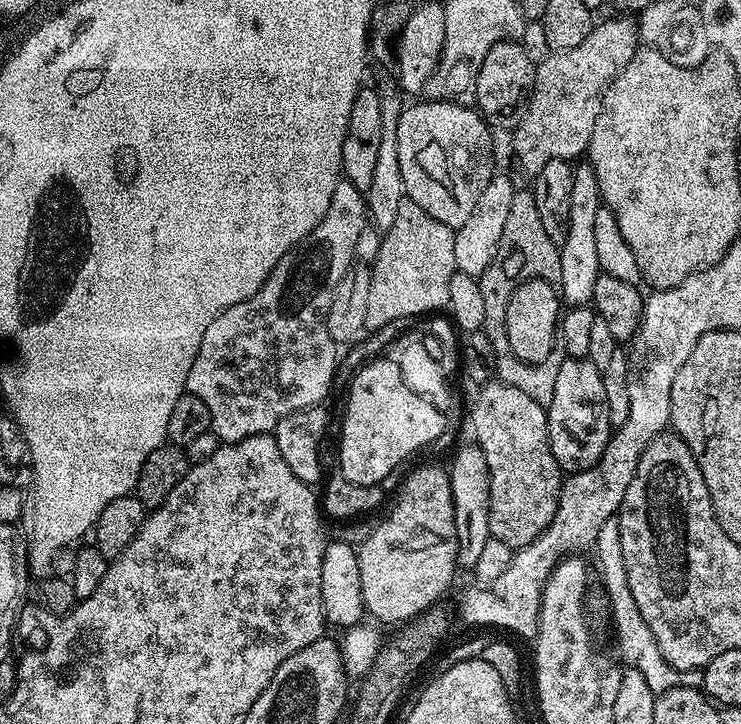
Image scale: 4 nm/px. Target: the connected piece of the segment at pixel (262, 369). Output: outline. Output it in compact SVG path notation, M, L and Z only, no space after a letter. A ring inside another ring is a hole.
M341 178L334 190L330 210L326 210L322 222L318 222L318 226L314 226L312 233L300 244L294 245L281 258L278 266L274 266L274 270L266 278L266 282L250 298L246 298L246 302L238 302L234 306L230 306L230 310L226 310L218 318L214 318L214 322L210 322L210 326L206 326L206 334L202 334L202 346L190 366L187 391L191 395L202 398L202 402L206 402L206 410L210 410L211 431L216 433L221 442L237 444L242 438L275 433L278 422L282 422L282 418L286 418L286 414L294 414L303 408L325 403L324 399L327 398L328 391L332 388L332 379L336 376L336 352L338 352L337 344L333 342L326 330L326 318L330 310L330 302L334 298L334 290L338 290L338 282L342 282L342 278L348 273L348 269L353 267L358 234L361 234L364 228L369 227L369 224L370 217L365 193L358 191L348 180Z

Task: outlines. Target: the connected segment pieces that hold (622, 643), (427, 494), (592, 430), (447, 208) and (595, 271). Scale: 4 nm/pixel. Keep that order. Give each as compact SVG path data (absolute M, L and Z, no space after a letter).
M612 517L602 524L598 532L598 538L594 545L594 553L598 558L598 564L602 572L604 588L608 596L614 630L616 632L616 644L618 654L625 665L636 667L646 679L646 684L656 695L660 695L668 689L679 685L680 680L664 658L657 644L653 641L648 628L645 626L645 619L638 610L637 602L630 592L629 579L626 578L625 558L622 553L621 530L619 519Z
M424 464L416 468L404 480L400 497L392 508L392 513L381 524L373 527L370 538L358 548L358 571L362 578L362 602L364 611L373 621L381 625L403 626L420 617L433 606L439 605L444 591L452 584L458 573L456 551L458 542L454 534L454 498L450 494L450 478L443 467Z
M566 358L558 366L554 398L547 404L548 441L561 473L581 472L602 458L614 429L607 418L607 400L601 373L590 359Z
M421 99L420 104L412 104L403 109L398 118L396 141L398 142L398 166L402 166L404 195L413 200L430 218L438 218L453 230L464 225L466 218L474 214L478 197L486 190L486 182L494 175L492 168L493 129L475 107L441 100Z
M577 163L572 170L574 186L570 190L570 222L566 242L559 245L562 258L562 278L558 281L558 291L563 303L568 306L587 305L594 294L594 284L601 275L594 242L594 214L602 206L598 178L594 174L591 164L580 163Z

